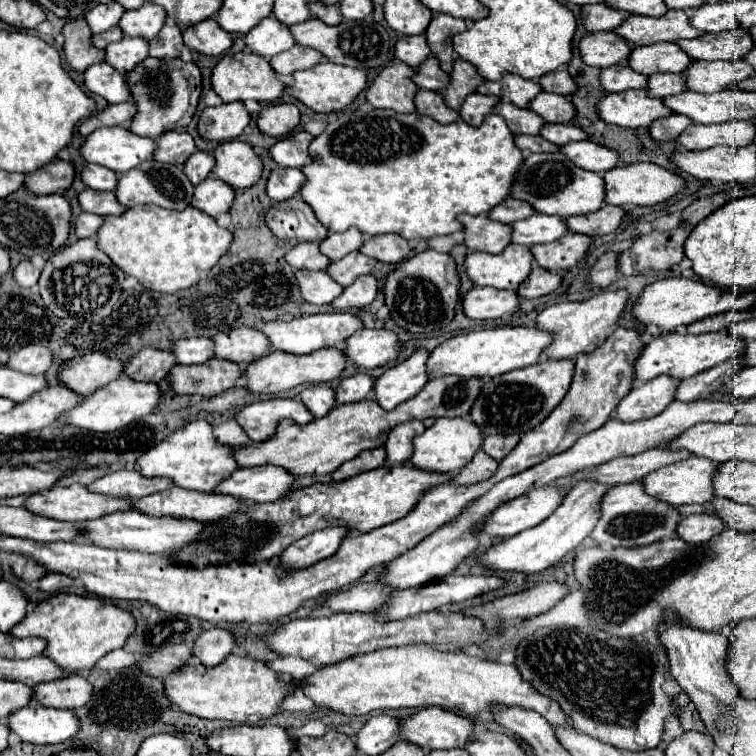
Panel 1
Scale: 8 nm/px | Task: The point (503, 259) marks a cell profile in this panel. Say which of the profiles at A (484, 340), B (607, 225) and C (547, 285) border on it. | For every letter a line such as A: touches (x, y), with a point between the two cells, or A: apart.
A: apart
B: apart
C: touches (527, 278)

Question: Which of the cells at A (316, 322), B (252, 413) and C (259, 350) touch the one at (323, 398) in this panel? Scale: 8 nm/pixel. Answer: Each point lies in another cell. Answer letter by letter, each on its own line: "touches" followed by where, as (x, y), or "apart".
A: apart
B: touches (306, 407)
C: apart

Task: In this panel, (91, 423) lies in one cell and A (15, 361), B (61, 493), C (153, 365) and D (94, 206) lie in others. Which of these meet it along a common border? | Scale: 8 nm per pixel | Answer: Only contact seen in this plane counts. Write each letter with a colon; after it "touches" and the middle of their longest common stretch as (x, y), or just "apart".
A: apart
B: apart
C: touches (138, 379)
D: apart

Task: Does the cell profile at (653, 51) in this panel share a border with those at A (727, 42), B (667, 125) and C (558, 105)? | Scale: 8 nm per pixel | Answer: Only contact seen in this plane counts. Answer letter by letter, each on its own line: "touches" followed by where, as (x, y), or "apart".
A: touches (684, 50)
B: apart
C: apart

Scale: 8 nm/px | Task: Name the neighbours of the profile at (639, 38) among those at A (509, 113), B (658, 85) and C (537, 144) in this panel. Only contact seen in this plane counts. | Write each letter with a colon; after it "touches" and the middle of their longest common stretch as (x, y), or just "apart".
A: apart
B: apart
C: apart

